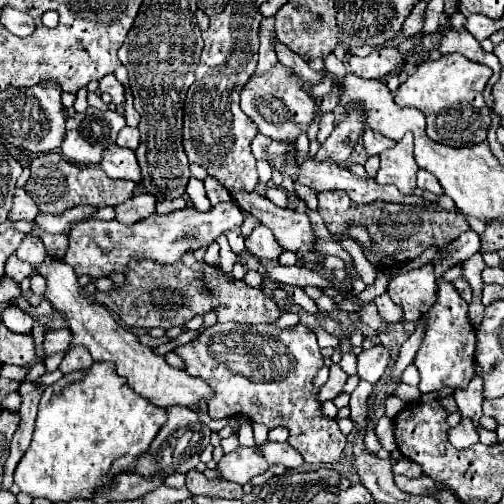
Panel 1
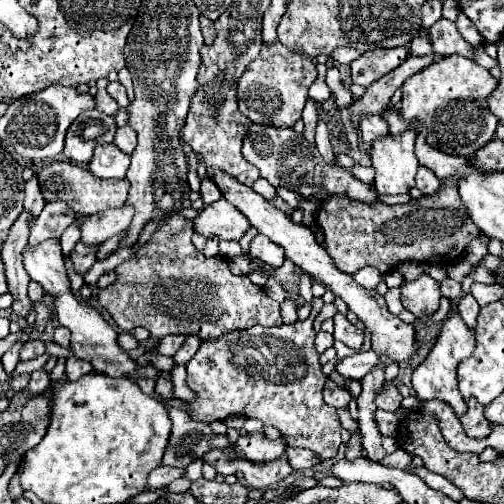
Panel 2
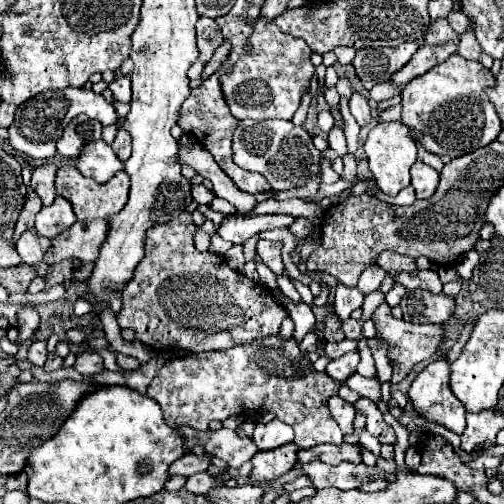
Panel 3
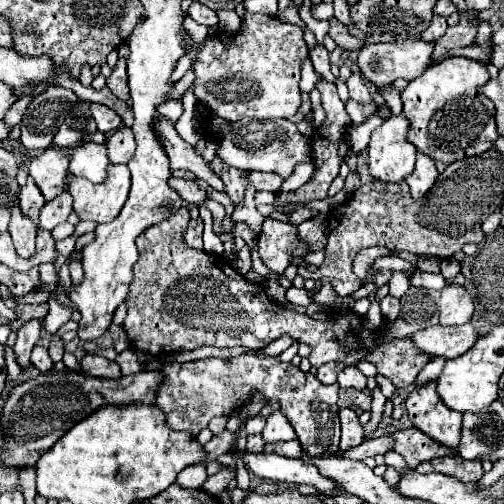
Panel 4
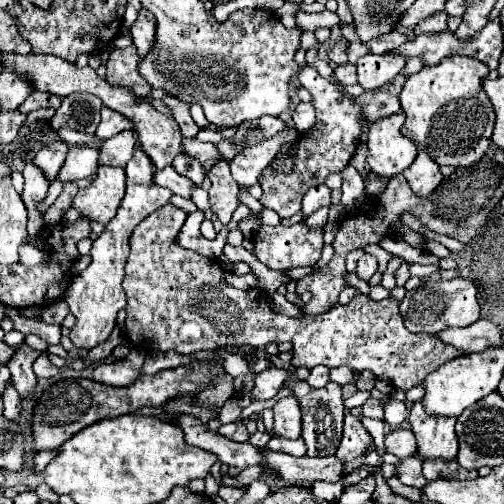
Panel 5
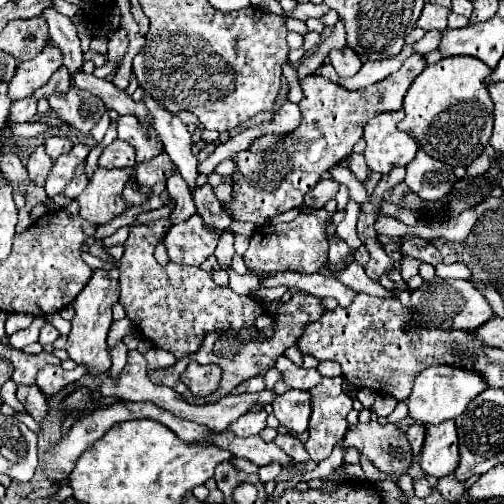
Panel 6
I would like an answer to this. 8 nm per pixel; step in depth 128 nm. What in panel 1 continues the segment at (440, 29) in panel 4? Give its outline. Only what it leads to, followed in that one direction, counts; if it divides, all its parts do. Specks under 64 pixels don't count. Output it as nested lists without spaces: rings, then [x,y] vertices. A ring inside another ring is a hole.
[[[446,28],[446,30],[444,30],[444,36],[442,36],[442,40],[440,40],[438,52],[440,52],[440,54],[454,54],[454,52],[458,52],[458,54],[466,56],[466,58],[472,60],[472,62],[486,64],[486,66],[490,66],[494,72],[500,72],[498,58],[496,58],[494,54],[486,54],[486,52],[480,48],[478,40],[474,40],[474,36],[472,36],[468,30],[464,30],[464,28],[460,28],[460,30],[456,30],[456,28]]]

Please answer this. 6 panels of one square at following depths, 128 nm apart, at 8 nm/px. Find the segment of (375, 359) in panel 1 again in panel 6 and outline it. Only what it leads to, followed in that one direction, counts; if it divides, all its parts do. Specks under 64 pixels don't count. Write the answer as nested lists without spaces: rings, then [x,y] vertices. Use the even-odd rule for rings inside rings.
[[[280,356],[276,362],[276,368],[282,374],[282,380],[290,386],[290,388],[298,388],[298,390],[310,390],[316,384],[320,384],[322,376],[312,368],[312,370],[304,370],[294,366],[286,356]]]

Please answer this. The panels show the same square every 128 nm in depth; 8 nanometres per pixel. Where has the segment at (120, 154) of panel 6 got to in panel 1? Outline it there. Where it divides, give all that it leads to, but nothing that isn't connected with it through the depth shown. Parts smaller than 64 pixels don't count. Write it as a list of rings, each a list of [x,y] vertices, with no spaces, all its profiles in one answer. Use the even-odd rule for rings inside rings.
[[[124,126],[124,128],[118,132],[118,138],[116,138],[116,144],[118,144],[118,146],[136,150],[136,148],[138,148],[138,142],[140,142],[140,132],[138,132],[138,128]]]

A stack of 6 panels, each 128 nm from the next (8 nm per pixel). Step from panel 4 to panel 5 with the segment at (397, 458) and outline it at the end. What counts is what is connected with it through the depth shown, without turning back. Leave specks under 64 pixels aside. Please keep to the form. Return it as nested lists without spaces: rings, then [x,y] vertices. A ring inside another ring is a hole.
[[[418,458],[402,460],[402,464],[396,466],[396,470],[398,470],[398,480],[406,486],[414,486],[422,490],[428,484],[428,480],[422,476],[422,462]]]

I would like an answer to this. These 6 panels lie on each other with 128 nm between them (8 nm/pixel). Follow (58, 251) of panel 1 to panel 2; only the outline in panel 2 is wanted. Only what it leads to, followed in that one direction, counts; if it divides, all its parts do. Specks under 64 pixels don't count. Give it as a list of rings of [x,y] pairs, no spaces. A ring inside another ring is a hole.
[[[64,257],[65,268],[69,277],[71,288],[74,292],[79,290],[85,283],[83,277],[75,272],[70,257]]]

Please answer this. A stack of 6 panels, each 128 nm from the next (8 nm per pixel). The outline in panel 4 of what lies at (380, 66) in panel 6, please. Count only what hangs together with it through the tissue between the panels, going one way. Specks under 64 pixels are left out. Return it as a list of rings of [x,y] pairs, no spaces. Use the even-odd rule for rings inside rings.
[[[382,86],[382,88],[378,88],[378,90],[380,90],[382,98],[386,100],[386,104],[390,106],[390,116],[402,114],[402,100],[400,100],[400,92],[398,92],[396,88],[392,88],[392,86]]]

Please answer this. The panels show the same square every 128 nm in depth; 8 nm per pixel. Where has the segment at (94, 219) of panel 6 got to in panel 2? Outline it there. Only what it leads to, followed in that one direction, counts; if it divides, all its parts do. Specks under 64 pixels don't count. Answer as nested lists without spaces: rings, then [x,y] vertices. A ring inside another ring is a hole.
[[[54,162],[50,166],[44,166],[44,170],[38,174],[38,180],[40,180],[46,202],[64,200],[80,216],[92,216],[92,214],[102,212],[106,208],[124,206],[124,202],[128,198],[128,188],[130,188],[130,182],[126,178],[122,178],[122,180],[100,180],[100,178],[92,176],[86,168],[76,166],[72,162]]]

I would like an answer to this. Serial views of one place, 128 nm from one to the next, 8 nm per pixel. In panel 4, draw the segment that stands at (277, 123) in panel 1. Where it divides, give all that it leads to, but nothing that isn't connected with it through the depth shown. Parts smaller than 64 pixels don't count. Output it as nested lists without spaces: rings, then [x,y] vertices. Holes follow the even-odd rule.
[[[268,14],[242,16],[242,26],[232,42],[222,42],[218,36],[206,38],[198,44],[184,30],[184,50],[196,52],[192,62],[194,82],[192,92],[206,108],[216,116],[238,122],[240,118],[290,118],[300,108],[300,66],[308,56],[302,28],[294,24],[282,24],[278,18]]]

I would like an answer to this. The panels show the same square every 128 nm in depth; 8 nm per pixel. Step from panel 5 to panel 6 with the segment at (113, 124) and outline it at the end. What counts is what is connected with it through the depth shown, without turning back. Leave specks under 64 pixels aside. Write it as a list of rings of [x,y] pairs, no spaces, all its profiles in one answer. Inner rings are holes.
[[[110,112],[110,118],[118,122],[118,138],[126,140],[136,148],[136,162],[150,160],[164,152],[164,146],[156,132],[140,124],[140,120],[134,114],[120,116],[118,112]]]

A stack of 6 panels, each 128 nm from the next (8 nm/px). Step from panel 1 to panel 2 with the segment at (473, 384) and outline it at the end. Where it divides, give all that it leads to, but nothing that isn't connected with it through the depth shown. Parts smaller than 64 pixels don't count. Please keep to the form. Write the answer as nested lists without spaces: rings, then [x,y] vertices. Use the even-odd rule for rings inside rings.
[[[476,400],[468,402],[468,412],[460,416],[460,422],[470,438],[486,438],[490,434],[490,422],[484,418],[484,406]]]

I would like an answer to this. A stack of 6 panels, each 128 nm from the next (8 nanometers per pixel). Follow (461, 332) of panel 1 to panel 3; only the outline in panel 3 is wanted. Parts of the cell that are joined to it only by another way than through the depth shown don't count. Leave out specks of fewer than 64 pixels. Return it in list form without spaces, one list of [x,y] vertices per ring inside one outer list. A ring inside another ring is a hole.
[[[440,358],[438,362],[426,366],[412,382],[408,398],[412,410],[418,416],[436,422],[460,436],[466,428],[466,412],[448,388],[448,368],[450,364],[446,358]]]

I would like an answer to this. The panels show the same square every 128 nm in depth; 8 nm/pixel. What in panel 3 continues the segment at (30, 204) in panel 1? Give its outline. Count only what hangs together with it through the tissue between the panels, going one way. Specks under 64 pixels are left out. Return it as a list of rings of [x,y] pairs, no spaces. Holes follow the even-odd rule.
[[[46,164],[46,166],[38,166],[38,168],[32,172],[30,188],[34,188],[34,192],[42,198],[44,206],[52,204],[54,198],[56,198],[56,190],[54,190],[56,170],[58,170],[58,166],[54,166],[54,164]]]

